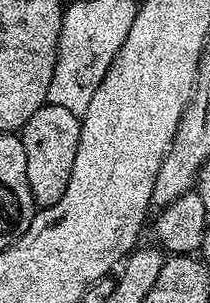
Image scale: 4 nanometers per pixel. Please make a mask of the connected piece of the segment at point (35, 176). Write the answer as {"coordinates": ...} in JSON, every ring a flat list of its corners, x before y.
{"coordinates":[[53,103,43,105,36,111,36,115,32,115,32,119,28,119,28,123,22,126,20,136,24,143,24,155,26,156,26,178,38,209,52,208,64,195,68,187,72,163,76,159,76,147,80,143,81,130,82,123,79,114,71,106]]}

